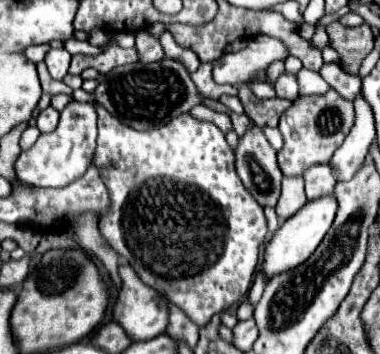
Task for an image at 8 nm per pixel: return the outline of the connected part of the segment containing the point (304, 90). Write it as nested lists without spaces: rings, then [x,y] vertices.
[[[301,69],[297,73],[297,81],[299,81],[299,95],[325,93],[325,89],[329,89],[329,85],[323,81],[319,73],[309,73],[307,69]]]

